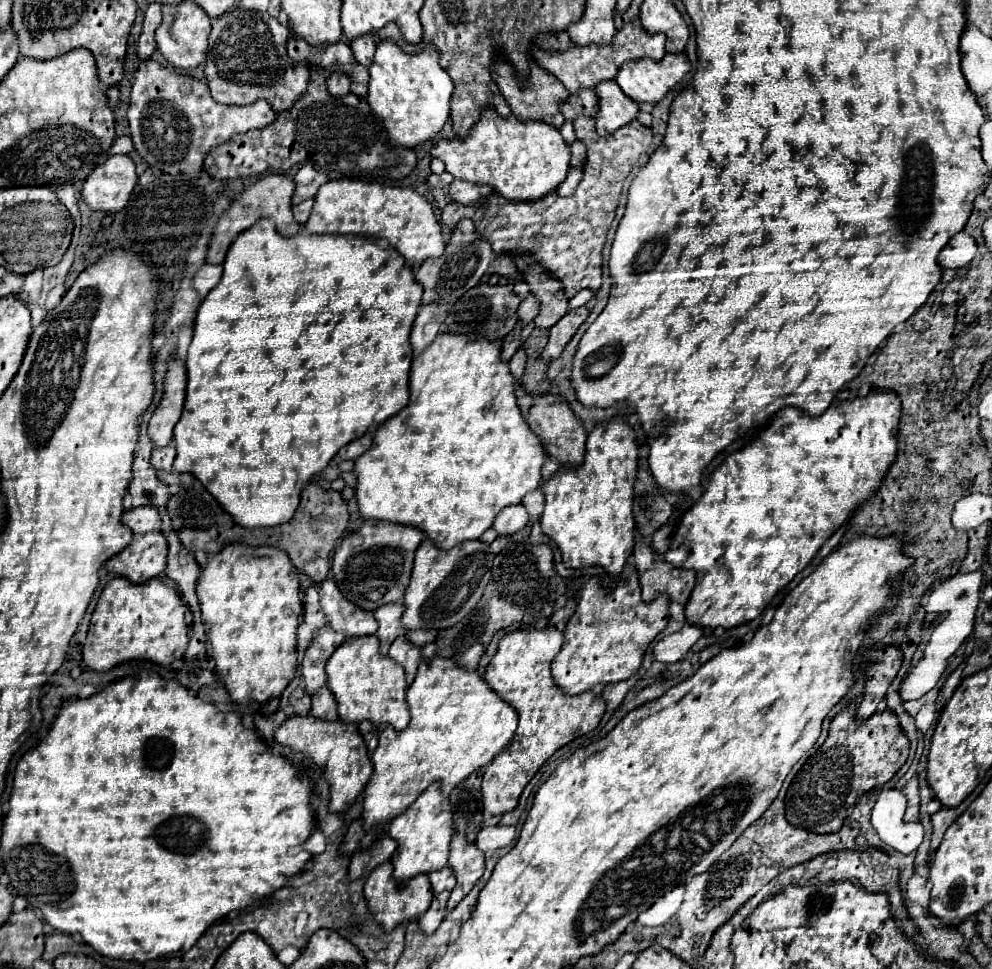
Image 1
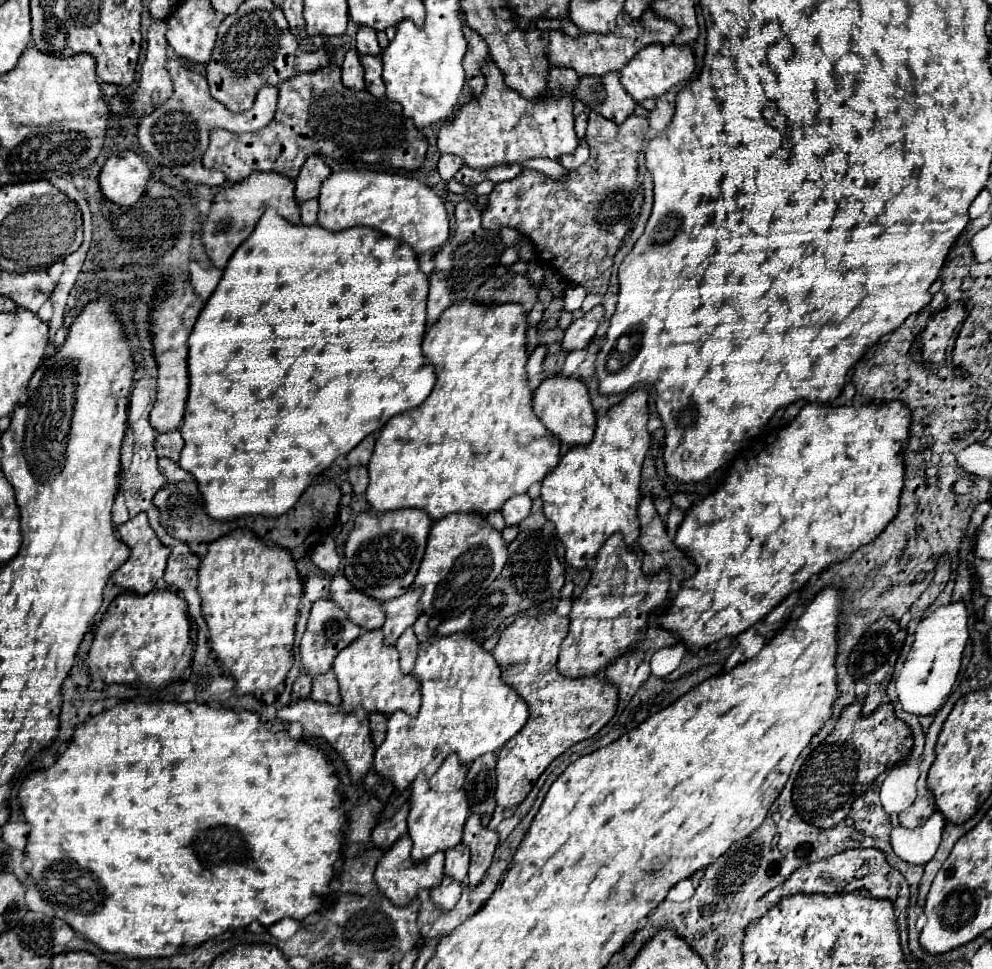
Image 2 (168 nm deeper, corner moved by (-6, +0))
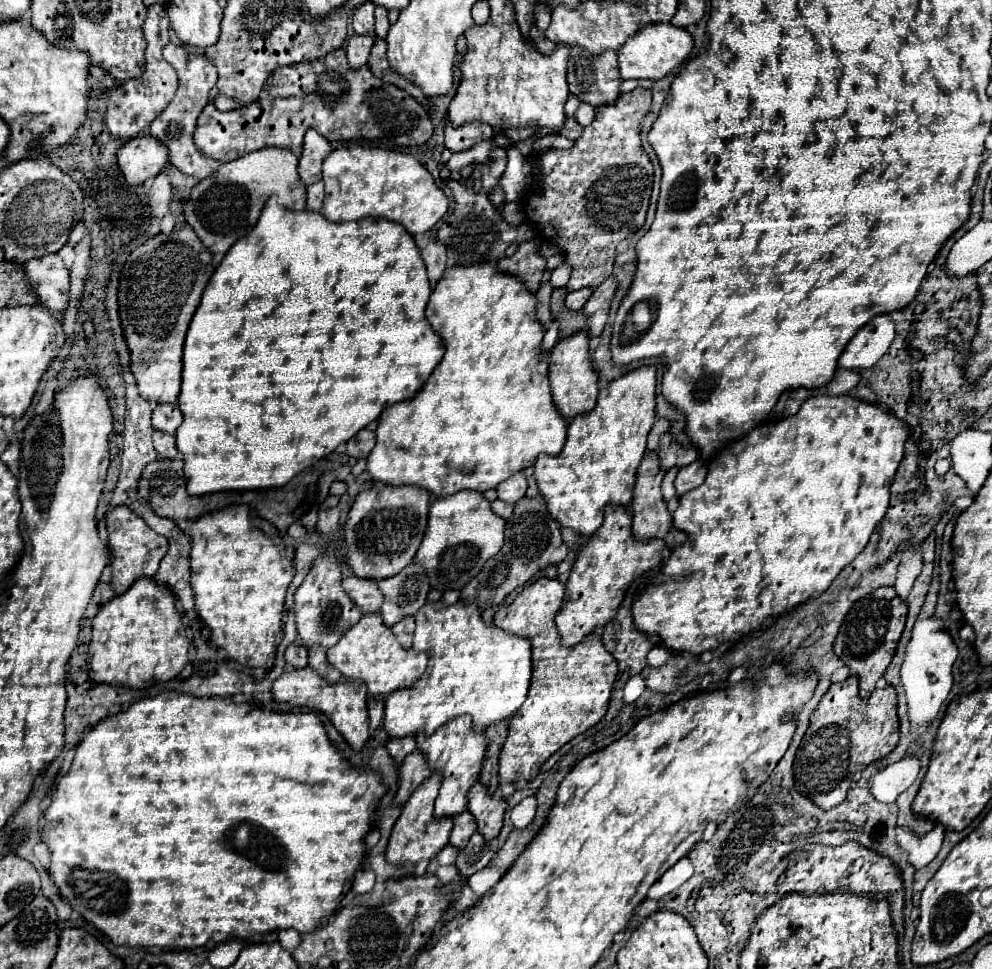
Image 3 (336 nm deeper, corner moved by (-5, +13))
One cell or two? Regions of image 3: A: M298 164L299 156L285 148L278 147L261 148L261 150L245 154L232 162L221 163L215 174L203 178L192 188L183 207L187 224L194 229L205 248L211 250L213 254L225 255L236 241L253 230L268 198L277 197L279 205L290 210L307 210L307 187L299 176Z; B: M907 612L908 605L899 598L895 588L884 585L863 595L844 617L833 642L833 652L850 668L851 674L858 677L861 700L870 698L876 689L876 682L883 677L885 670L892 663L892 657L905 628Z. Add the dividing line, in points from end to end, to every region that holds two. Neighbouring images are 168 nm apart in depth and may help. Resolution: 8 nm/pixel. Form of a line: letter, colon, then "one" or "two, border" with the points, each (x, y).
A: one
B: one

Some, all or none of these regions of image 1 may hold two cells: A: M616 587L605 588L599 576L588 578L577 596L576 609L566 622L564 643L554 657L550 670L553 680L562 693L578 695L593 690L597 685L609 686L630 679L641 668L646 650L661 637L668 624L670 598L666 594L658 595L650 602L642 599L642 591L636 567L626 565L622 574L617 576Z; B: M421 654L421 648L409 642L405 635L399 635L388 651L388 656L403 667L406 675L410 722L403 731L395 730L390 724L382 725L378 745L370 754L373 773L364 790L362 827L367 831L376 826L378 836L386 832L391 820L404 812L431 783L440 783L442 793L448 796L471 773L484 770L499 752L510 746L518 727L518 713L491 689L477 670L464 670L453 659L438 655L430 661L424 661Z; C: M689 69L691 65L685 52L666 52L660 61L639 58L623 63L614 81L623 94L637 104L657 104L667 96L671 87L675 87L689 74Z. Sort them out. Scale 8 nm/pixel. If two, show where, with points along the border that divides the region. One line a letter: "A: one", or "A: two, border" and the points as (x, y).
A: one
B: two, border (421, 659), (418, 662), (414, 678), (407, 685)
C: one

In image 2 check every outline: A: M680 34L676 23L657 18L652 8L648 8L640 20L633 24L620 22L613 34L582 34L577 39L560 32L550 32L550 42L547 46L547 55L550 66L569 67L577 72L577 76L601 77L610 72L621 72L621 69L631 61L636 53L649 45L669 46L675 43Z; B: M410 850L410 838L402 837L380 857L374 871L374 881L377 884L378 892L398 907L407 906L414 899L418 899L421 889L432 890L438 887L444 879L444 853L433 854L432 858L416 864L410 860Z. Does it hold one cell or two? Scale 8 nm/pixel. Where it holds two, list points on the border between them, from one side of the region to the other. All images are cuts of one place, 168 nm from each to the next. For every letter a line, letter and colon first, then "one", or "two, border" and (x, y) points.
A: one
B: one

